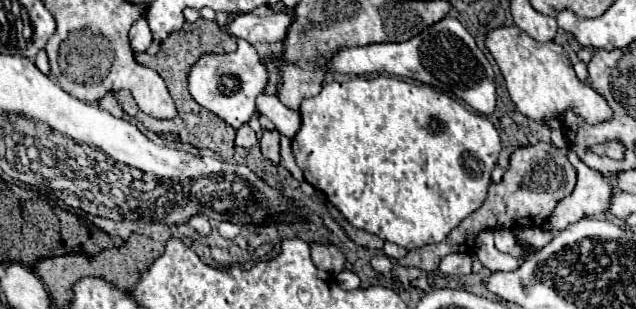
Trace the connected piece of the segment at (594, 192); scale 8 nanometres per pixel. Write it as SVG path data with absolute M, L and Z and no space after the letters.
M570 146L567 148L567 157L578 172L578 184L568 198L558 202L545 224L546 229L562 231L584 216L608 212L610 198L616 192L616 184L600 172L584 166L584 162L580 162L580 158L572 154Z

